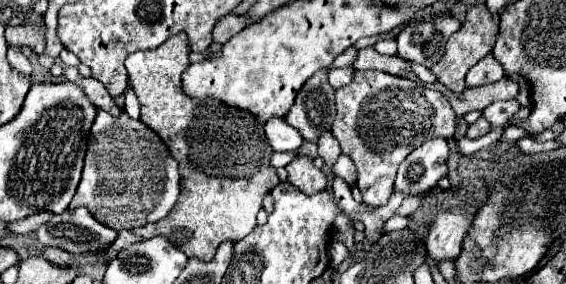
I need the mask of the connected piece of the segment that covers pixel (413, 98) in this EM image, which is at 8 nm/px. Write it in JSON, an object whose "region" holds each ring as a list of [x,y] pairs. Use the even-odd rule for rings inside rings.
{"region":[[[355,71],[353,81],[335,91],[337,117],[333,123],[333,135],[341,145],[341,153],[351,157],[357,167],[357,187],[363,195],[363,203],[371,207],[381,207],[393,193],[393,177],[401,161],[419,145],[431,137],[451,139],[455,135],[455,113],[441,91],[427,89],[405,77],[393,77],[383,71]]]}

